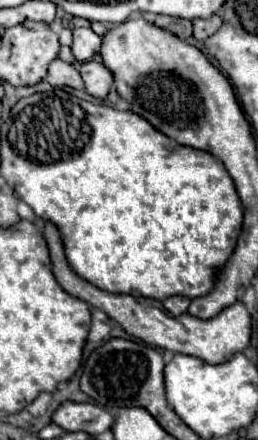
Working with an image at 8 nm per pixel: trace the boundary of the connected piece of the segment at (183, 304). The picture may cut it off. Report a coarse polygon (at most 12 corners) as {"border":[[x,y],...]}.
{"border":[[168,297],[162,305],[172,315],[188,311],[188,297]]}

